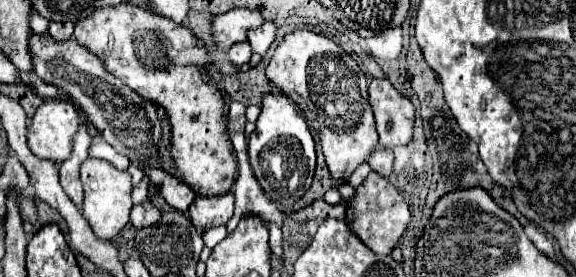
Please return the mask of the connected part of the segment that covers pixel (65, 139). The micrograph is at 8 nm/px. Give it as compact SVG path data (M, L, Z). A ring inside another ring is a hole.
M49 98L29 122L29 148L43 160L67 160L77 130L79 116L75 108L69 102Z

